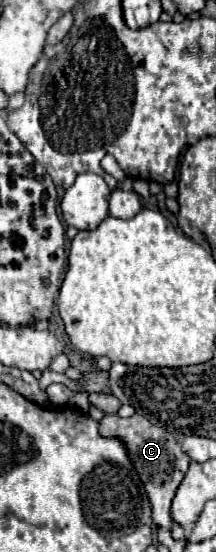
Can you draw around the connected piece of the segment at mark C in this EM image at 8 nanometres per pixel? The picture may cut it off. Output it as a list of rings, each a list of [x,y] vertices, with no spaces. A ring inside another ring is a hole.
[[[106,414],[100,420],[98,430],[100,430],[100,436],[118,438],[124,442],[130,462],[134,464],[134,468],[146,488],[146,494],[148,494],[148,500],[152,506],[154,524],[158,524],[162,528],[172,528],[174,526],[174,522],[170,518],[172,498],[174,498],[174,494],[188,470],[188,464],[190,464],[190,458],[182,452],[180,444],[174,440],[174,436],[166,428],[154,426],[148,418],[144,418],[140,414],[134,414],[130,418],[120,418],[118,414]]]

